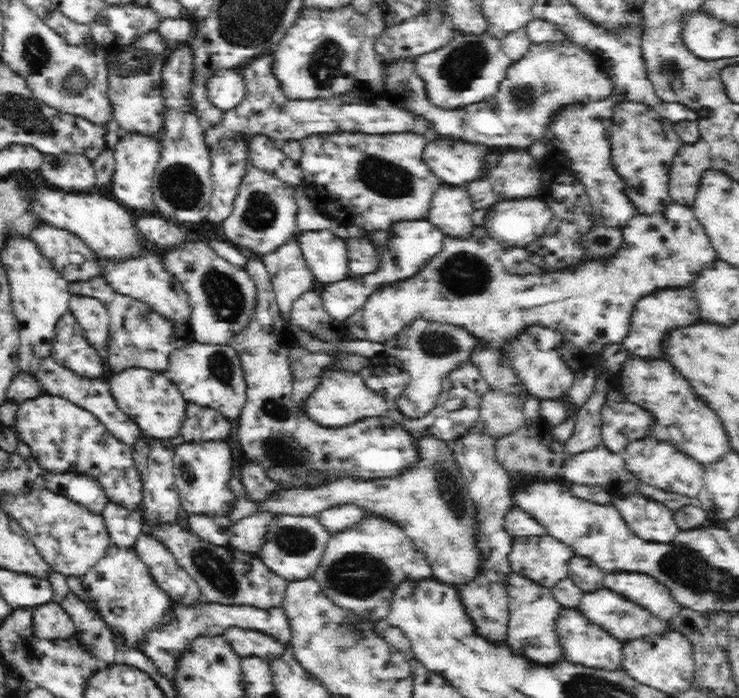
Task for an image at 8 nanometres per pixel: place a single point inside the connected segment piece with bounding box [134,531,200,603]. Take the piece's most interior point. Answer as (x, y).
(170, 576)

